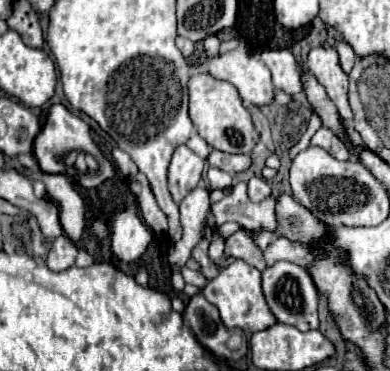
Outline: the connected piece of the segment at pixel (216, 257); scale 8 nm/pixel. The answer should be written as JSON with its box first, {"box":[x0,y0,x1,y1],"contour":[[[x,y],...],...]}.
{"box":[207,236,235,268],"contour":[[[213,236],[207,254],[209,254],[209,260],[219,268],[225,268],[235,262],[233,256],[225,256],[225,238],[221,238],[221,236]]]}

